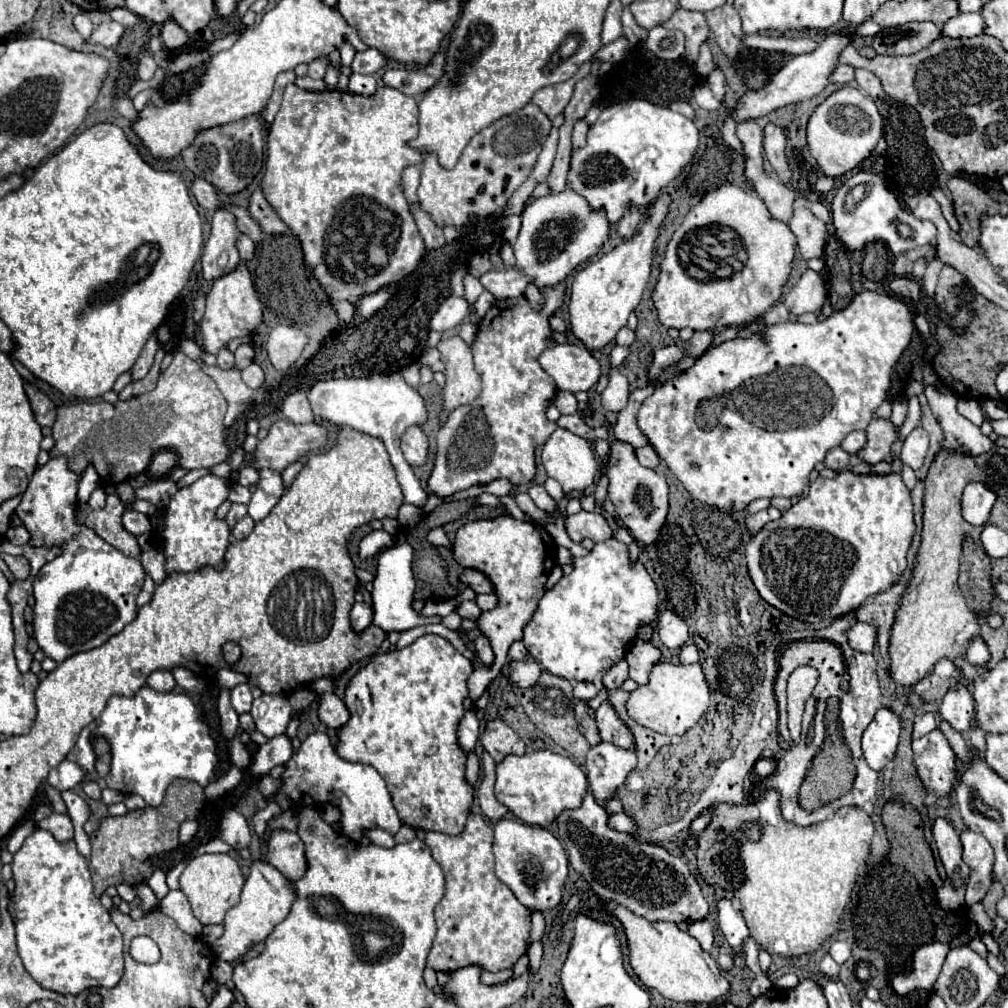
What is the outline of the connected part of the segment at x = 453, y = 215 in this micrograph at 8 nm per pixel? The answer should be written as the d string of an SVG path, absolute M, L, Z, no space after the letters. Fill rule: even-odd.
M533 103L523 109L495 121L493 125L479 131L471 143L465 147L459 163L453 169L439 167L435 155L427 155L421 169L421 185L417 189L419 207L429 213L429 217L445 227L467 227L471 215L477 219L487 219L501 211L511 193L529 177L541 145L545 143L551 129L551 121Z

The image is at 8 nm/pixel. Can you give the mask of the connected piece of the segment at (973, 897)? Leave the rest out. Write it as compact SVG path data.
M965 829L961 833L961 843L963 843L963 861L969 865L971 875L967 883L967 895L965 901L967 905L979 903L989 885L991 885L991 873L993 873L993 849L989 841L975 831Z

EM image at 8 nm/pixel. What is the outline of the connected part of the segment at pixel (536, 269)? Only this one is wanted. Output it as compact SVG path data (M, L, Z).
M565 189L559 195L547 195L547 197L537 197L533 199L521 215L521 231L519 237L513 243L513 251L515 251L515 267L503 267L499 271L489 271L481 277L481 283L487 291L493 293L495 299L515 299L521 297L527 289L529 283L535 283L539 289L543 287L551 287L561 283L577 265L581 265L583 261L587 261L589 257L597 255L601 245L607 241L609 237L609 221L605 219L603 211L593 211L587 201L577 195L571 189Z

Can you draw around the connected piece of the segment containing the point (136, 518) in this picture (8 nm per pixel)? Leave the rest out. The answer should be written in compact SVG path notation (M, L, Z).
M125 511L123 515L123 527L133 533L135 537L141 535L141 533L149 533L151 531L151 523L149 523L149 517L145 513L139 513L139 511Z

